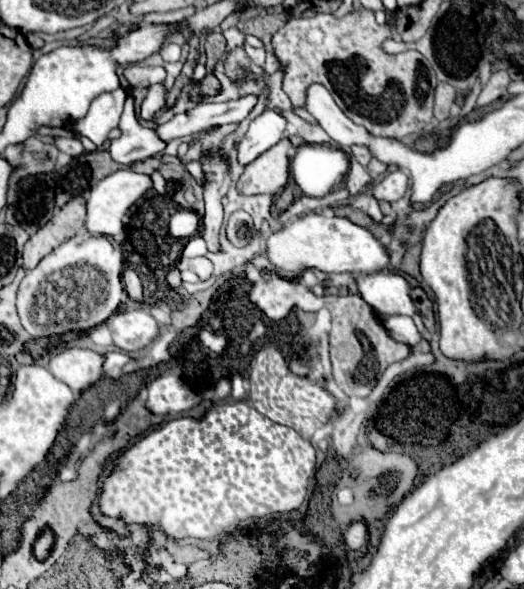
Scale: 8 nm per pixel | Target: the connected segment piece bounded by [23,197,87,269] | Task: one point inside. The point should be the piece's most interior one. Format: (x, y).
(70, 220)

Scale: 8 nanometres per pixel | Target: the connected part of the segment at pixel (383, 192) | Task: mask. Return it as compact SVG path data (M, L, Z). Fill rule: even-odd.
M395 169L387 173L383 181L373 187L371 193L377 201L393 203L393 201L399 201L405 195L405 191L407 191L407 175L401 169Z

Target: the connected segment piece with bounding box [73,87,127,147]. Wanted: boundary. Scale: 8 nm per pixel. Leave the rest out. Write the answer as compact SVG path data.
M123 87L103 93L91 103L89 113L81 121L73 123L73 131L77 131L79 135L91 139L97 147L101 147L103 141L107 139L107 133L119 125L125 97L127 93Z

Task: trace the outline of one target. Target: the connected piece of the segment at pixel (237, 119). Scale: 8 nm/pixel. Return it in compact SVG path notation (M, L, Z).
M243 95L225 103L199 103L197 107L175 115L171 121L157 125L157 135L163 141L171 141L183 135L191 135L201 129L209 129L215 125L241 123L257 105L257 95Z

